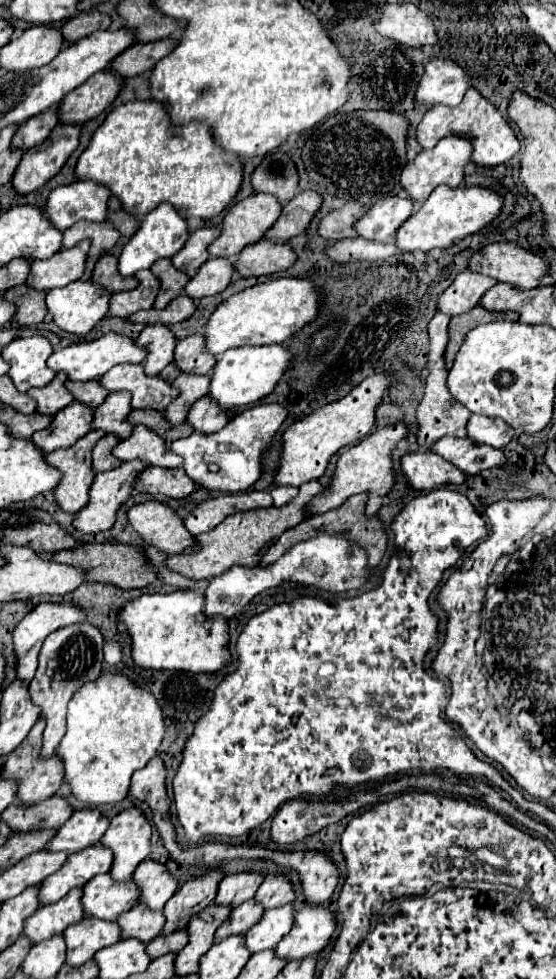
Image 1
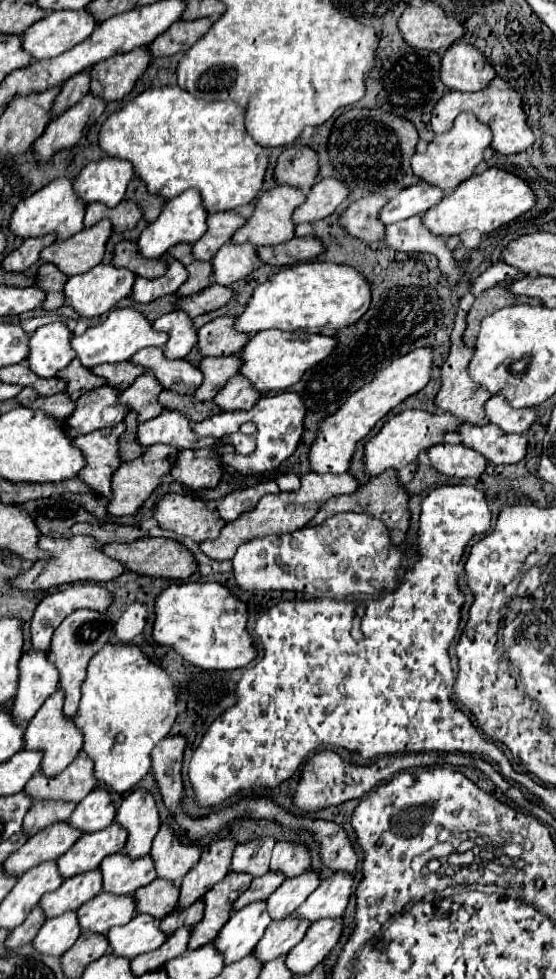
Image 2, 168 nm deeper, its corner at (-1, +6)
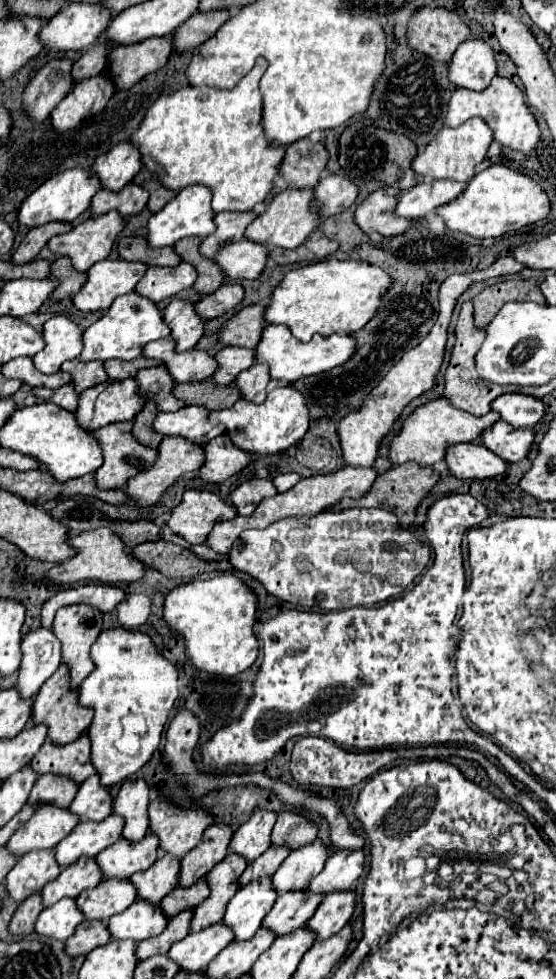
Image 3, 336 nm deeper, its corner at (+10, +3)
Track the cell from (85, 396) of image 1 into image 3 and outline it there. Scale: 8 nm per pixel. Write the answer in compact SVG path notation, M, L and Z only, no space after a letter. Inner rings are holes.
M139 357L139 359L131 359L131 361L121 361L121 359L111 359L105 363L107 367L107 375L111 379L129 379L129 377L135 377L139 369L145 369L145 367L153 367L157 365L155 359L147 359L147 357Z

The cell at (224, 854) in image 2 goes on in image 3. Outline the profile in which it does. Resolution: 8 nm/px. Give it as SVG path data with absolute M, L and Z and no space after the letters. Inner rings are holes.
M215 823L205 833L197 847L193 847L183 859L181 859L181 877L179 885L189 887L197 879L205 877L225 855L227 845L233 837L233 827L227 823Z

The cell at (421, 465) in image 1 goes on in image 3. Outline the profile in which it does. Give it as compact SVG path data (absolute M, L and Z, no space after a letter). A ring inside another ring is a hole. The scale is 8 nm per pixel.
M477 443L451 445L445 457L451 475L459 479L487 479L509 469L509 461Z

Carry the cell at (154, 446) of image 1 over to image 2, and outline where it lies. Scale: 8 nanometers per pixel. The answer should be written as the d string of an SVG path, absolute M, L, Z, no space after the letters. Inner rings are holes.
M162 412L162 416L156 416L144 424L138 426L138 444L140 446L152 446L152 444L206 444L212 446L212 438L200 440L194 436L192 424L180 414L180 412Z

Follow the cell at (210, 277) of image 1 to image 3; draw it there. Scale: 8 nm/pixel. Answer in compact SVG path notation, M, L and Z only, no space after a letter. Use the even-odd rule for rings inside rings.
M241 239L223 247L215 259L229 279L257 279L267 265L267 257L267 247L249 239Z

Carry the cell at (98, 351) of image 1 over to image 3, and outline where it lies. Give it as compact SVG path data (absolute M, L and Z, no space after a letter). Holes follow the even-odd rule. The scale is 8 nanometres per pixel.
M131 291L127 295L119 295L113 301L109 313L105 317L101 317L99 321L95 321L89 329L85 329L85 333L83 333L83 345L85 347L81 351L81 359L87 359L87 361L95 361L95 359L101 359L101 361L135 359L135 357L141 355L143 347L149 341L163 339L163 337L169 337L169 335L171 335L171 329L167 327L163 313L159 311L157 303L141 297L135 291Z

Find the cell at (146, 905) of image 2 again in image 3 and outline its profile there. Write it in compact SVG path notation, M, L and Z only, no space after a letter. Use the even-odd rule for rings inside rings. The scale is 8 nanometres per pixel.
M175 855L159 857L147 871L137 871L131 875L133 885L137 887L137 895L151 903L159 903L167 891L173 891L179 883L181 861Z

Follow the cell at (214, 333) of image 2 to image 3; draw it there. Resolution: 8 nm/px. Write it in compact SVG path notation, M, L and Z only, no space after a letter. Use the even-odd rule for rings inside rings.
M249 305L241 309L225 327L221 327L219 337L225 345L237 347L257 347L265 323L265 307Z

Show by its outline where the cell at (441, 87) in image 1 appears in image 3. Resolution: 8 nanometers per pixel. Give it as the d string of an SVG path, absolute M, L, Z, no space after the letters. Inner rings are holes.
M469 39L461 43L449 63L449 81L457 87L483 91L495 75L495 53L483 39Z

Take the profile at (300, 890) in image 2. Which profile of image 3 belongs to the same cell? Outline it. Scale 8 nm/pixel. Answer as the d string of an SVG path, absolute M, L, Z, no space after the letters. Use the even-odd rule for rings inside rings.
M321 839L291 851L291 855L281 863L279 871L273 875L273 885L277 895L283 895L291 889L303 889L309 881L323 869L327 861L327 845Z

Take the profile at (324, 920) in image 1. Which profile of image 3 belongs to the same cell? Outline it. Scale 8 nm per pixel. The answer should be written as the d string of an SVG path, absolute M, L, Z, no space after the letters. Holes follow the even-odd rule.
M339 849L335 851L323 871L311 881L309 891L327 895L333 889L349 889L355 885L359 875L363 873L363 863L365 863L365 853L363 849Z

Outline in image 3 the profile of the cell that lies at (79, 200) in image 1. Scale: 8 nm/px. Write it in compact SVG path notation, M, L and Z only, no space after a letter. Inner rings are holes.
M127 139L119 141L111 151L101 155L93 165L91 171L99 175L99 181L105 189L117 191L123 189L127 183L133 181L133 177L143 167L139 149Z

